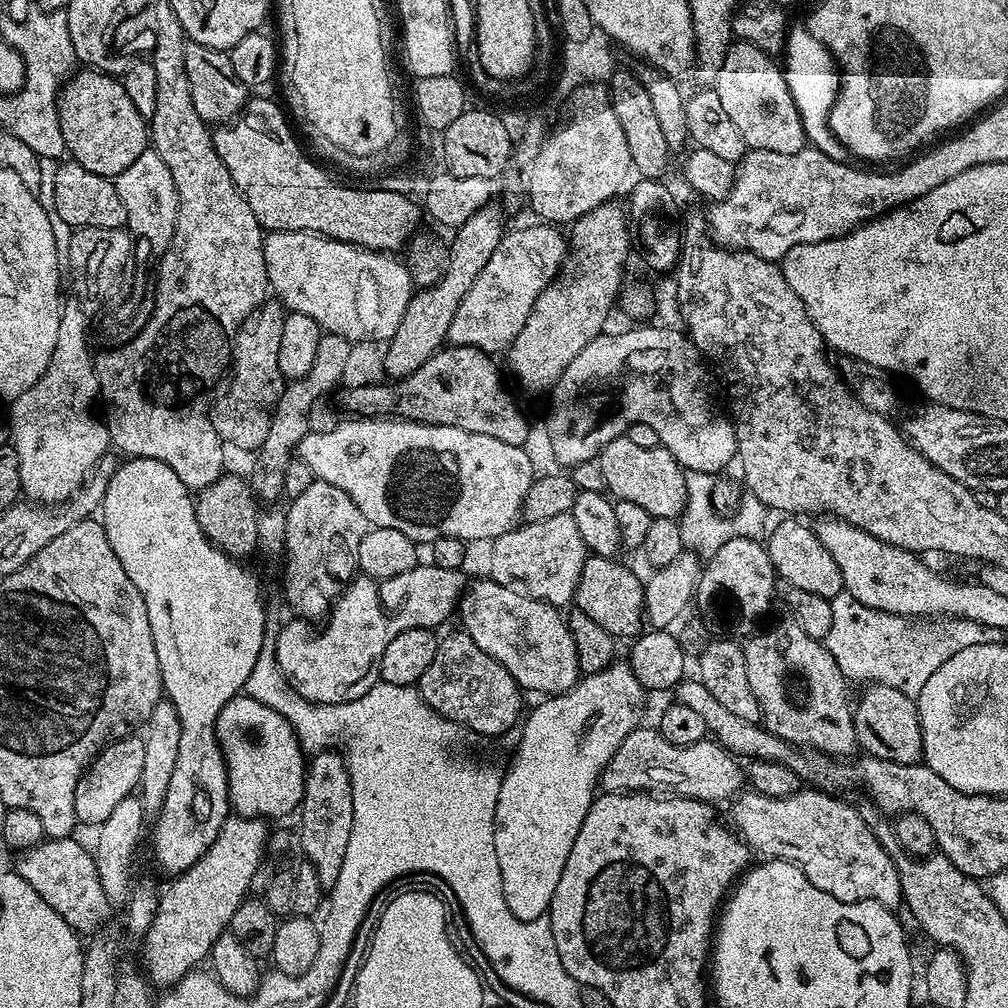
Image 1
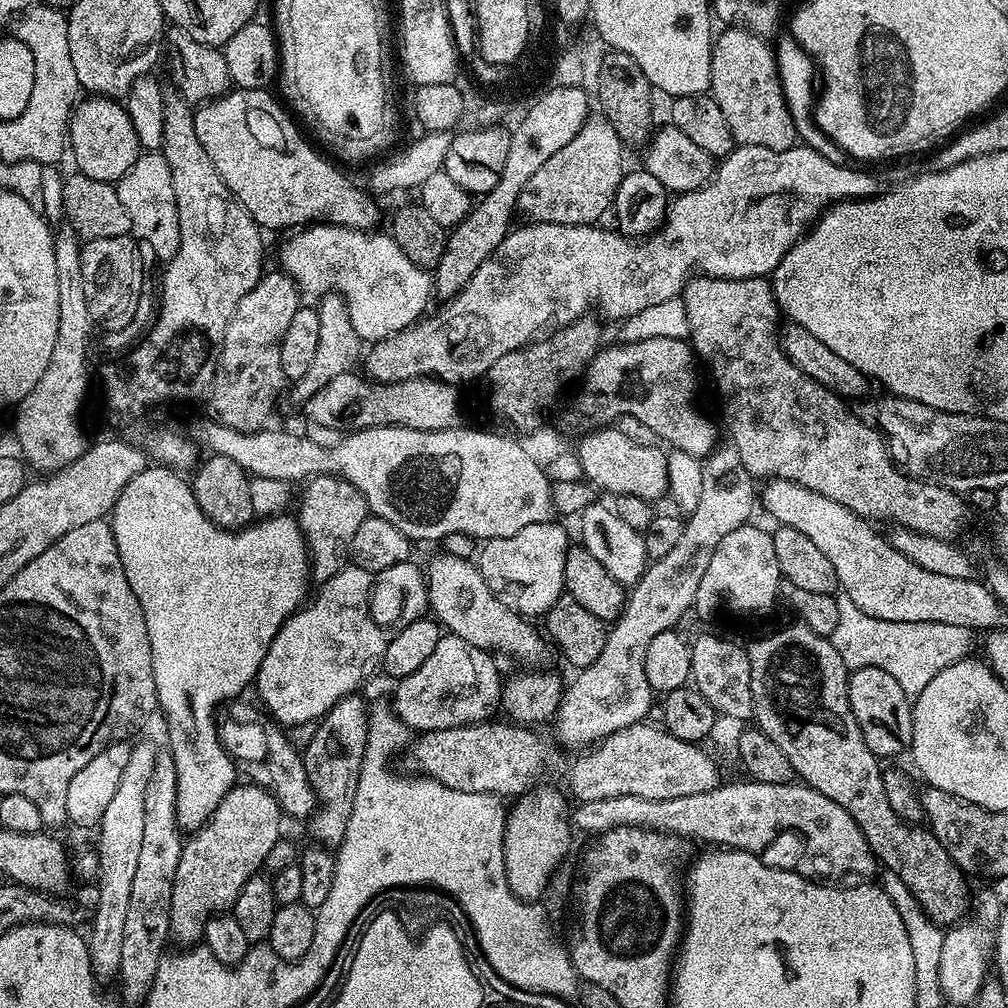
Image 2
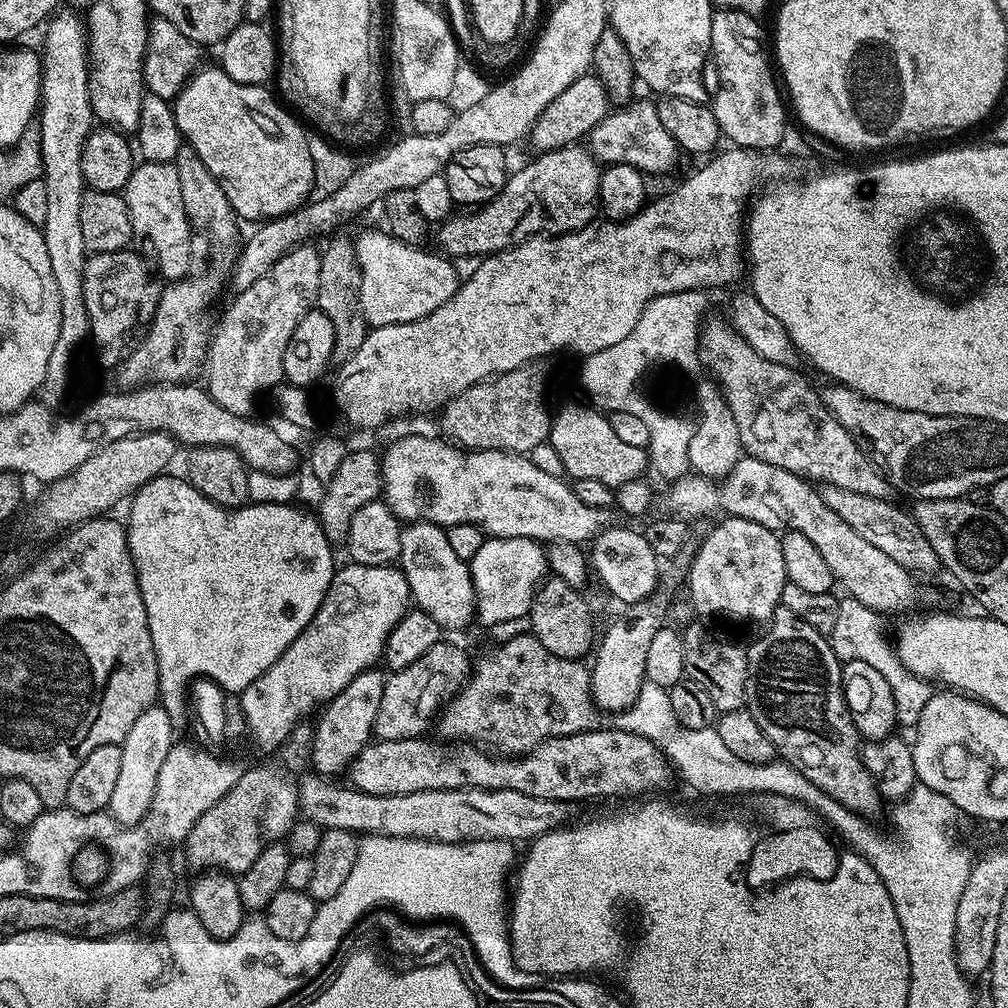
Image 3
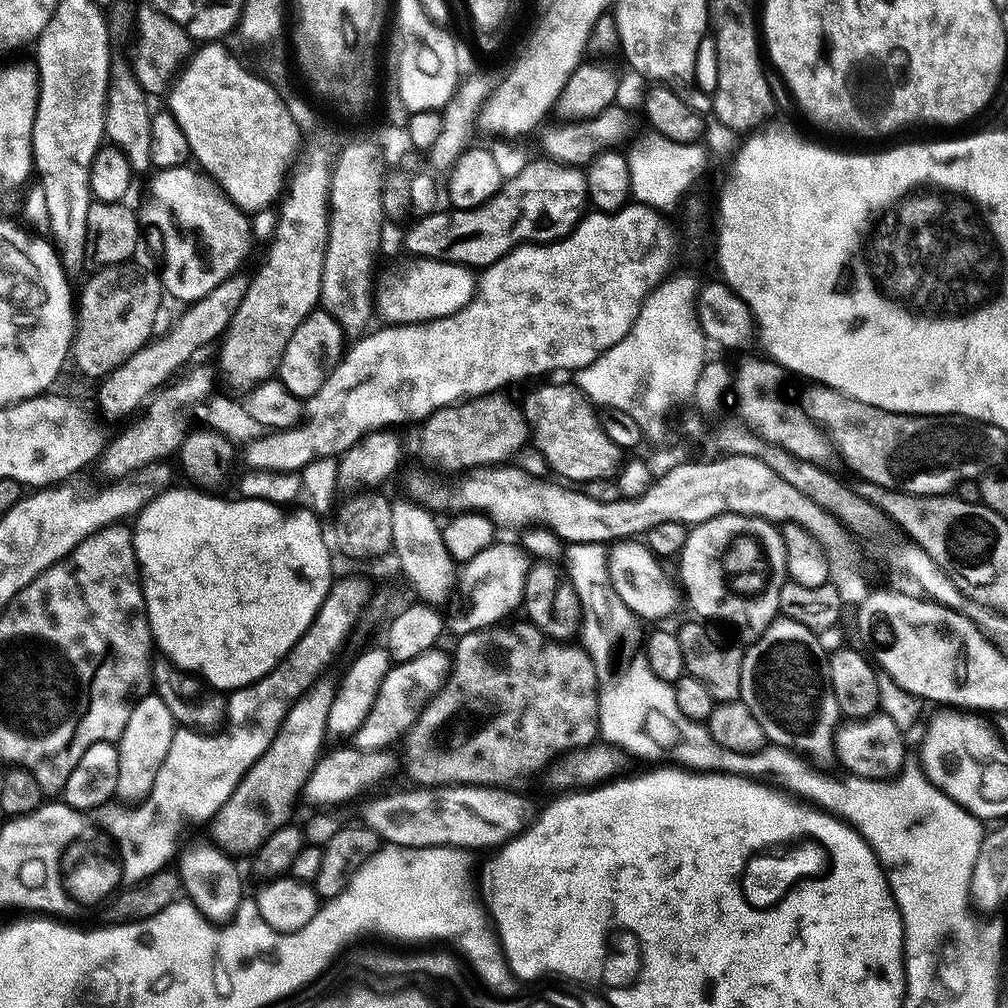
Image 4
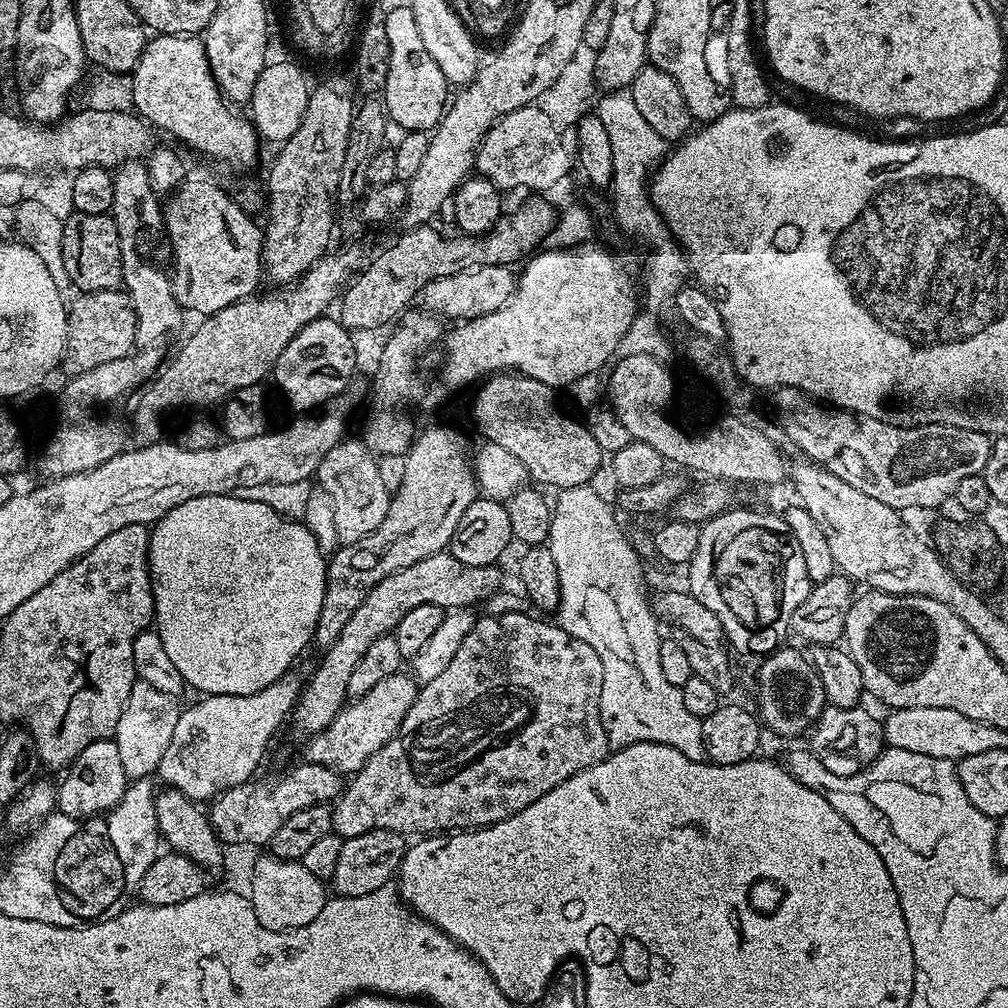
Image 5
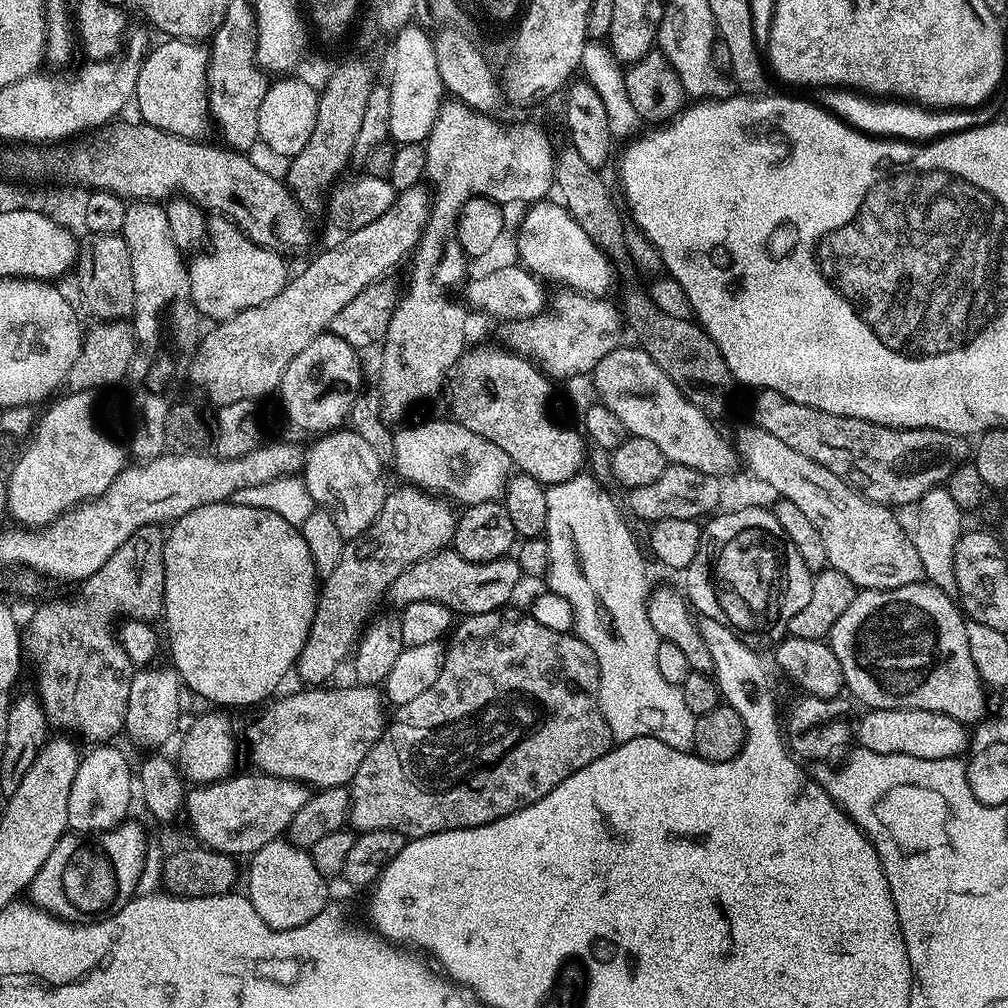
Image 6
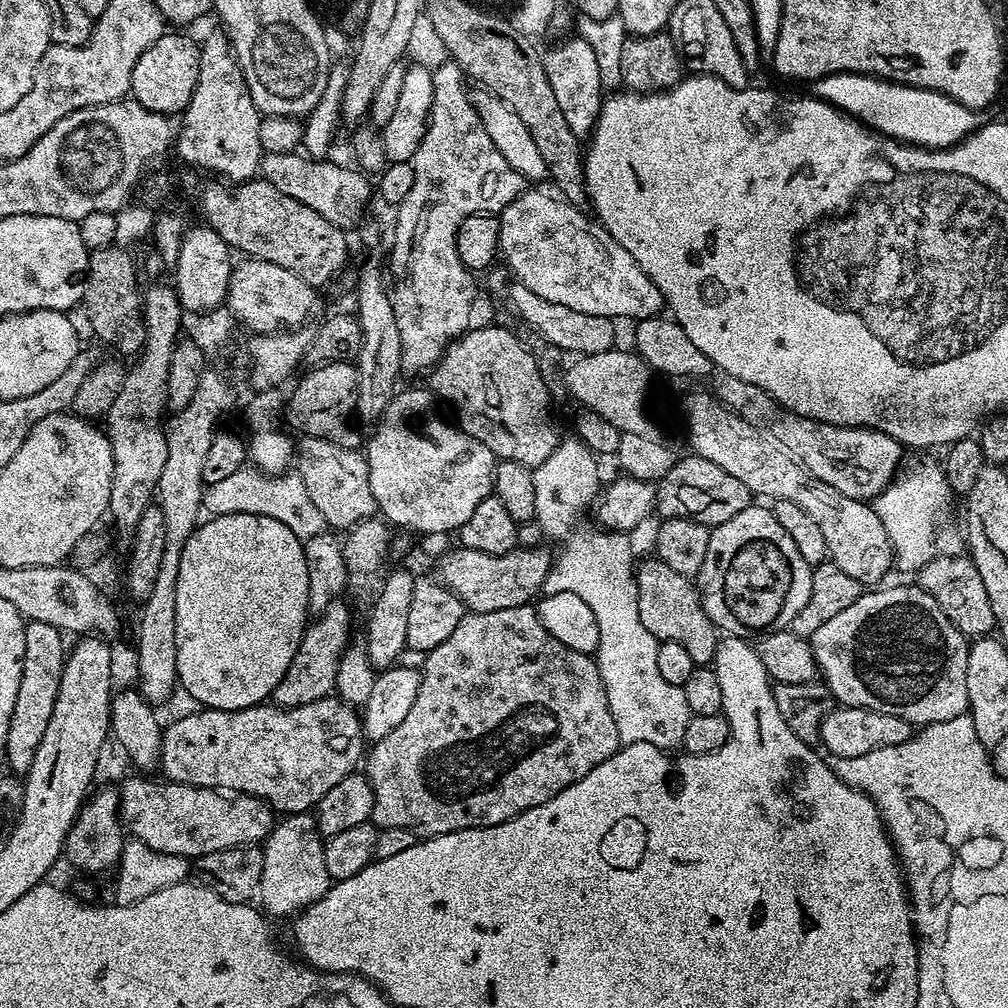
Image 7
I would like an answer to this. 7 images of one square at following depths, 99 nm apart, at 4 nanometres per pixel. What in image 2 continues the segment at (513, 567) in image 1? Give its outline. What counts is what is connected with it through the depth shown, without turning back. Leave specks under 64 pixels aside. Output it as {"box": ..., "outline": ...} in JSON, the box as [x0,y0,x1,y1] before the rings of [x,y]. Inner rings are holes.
{"box":[478,522,570,618],"outline":[[[549,522],[526,526],[522,530],[518,530],[518,534],[510,534],[506,538],[487,541],[479,549],[478,567],[486,586],[504,603],[511,604],[522,616],[529,618],[543,617],[554,606],[554,602],[558,602],[561,596],[565,595],[566,554],[570,547],[570,541],[568,541],[567,530],[556,523]]]}

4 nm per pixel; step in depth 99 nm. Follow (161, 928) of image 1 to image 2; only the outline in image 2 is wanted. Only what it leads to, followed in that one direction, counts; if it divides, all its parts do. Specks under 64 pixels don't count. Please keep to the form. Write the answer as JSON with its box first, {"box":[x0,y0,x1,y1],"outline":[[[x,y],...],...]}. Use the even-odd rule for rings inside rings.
{"box":[168,782,282,946],"outline":[[[240,782],[218,802],[218,810],[211,818],[187,837],[170,894],[168,930],[173,941],[184,944],[180,946],[195,945],[203,937],[210,917],[231,909],[242,886],[264,868],[266,854],[274,850],[274,842],[282,839],[280,818],[280,804],[267,788]]]}

